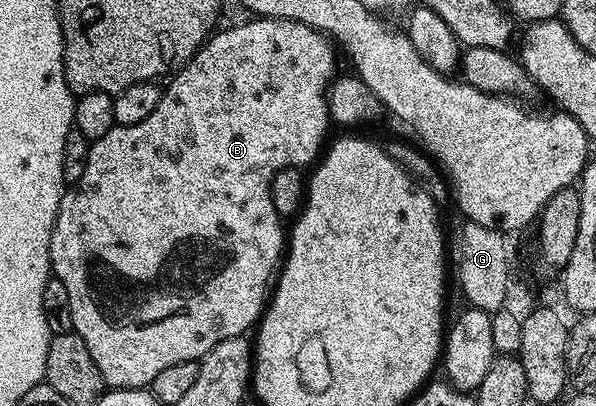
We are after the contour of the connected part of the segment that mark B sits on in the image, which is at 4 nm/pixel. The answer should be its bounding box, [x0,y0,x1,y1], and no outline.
[51,16,337,390]

